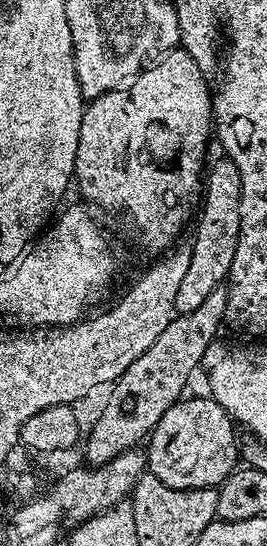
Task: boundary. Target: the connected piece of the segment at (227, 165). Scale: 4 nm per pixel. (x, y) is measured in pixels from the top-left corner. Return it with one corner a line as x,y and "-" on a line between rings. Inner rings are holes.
219,159
207,165
206,175
202,180
202,203
199,205
198,219
194,224
196,237
191,237
190,240
190,267
182,278
182,286
178,286
177,313
198,310
198,306
206,302
210,293
227,281
228,271
234,262
234,250
238,250
242,178
238,174
238,166
234,166
232,160

